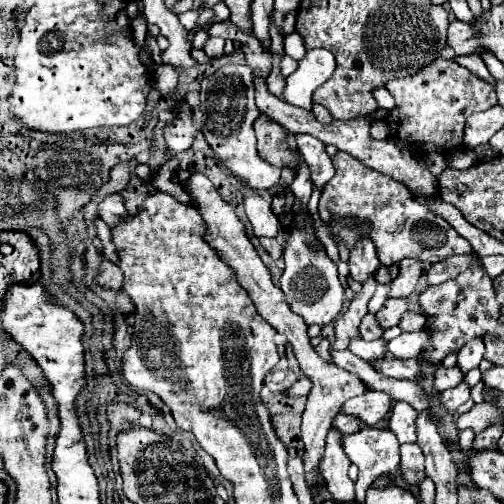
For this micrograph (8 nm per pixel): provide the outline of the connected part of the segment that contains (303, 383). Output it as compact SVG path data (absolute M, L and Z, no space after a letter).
M302 377L302 379L298 379L290 389L286 389L286 393L290 393L292 397L294 397L294 395L308 395L310 389L312 389L312 381L310 381L308 377Z

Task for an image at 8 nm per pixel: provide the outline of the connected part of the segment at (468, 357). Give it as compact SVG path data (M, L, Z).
M476 337L470 343L466 343L458 353L458 365L460 365L462 373L468 373L470 369L478 367L482 357L484 357L484 341L482 341L482 337Z

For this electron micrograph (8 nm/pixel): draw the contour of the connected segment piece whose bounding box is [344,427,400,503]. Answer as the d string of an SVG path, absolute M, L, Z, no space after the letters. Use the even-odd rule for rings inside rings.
M364 427L344 437L344 451L360 469L356 483L358 503L364 503L366 489L376 475L400 473L400 445L390 429Z

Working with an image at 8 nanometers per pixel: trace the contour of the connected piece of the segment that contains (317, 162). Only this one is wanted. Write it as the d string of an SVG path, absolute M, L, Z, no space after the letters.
M308 133L296 135L296 141L298 141L302 157L306 159L308 167L312 171L314 185L324 187L334 175L334 165L332 165L332 159L326 153L326 145L320 139L316 139Z

